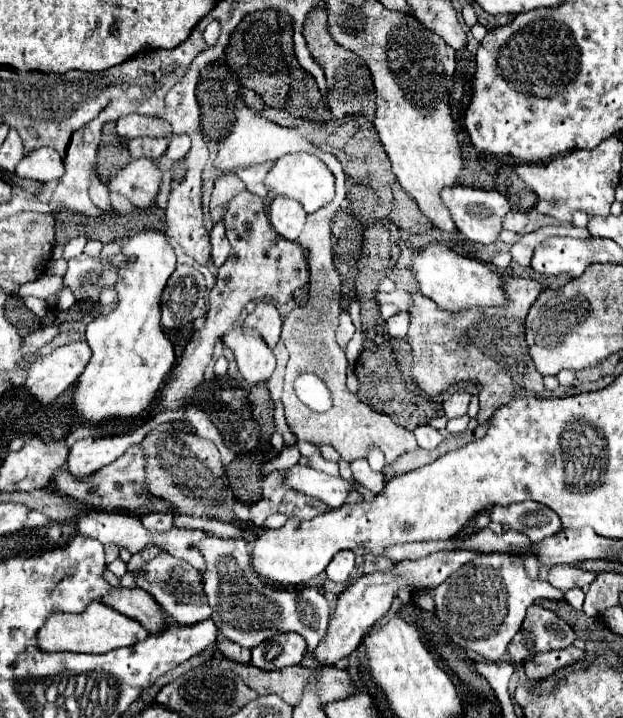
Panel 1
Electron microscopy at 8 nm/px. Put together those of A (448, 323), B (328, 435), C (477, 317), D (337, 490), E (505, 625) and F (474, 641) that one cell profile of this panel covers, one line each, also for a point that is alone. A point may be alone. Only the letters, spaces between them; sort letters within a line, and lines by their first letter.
A C
B
D
E F

